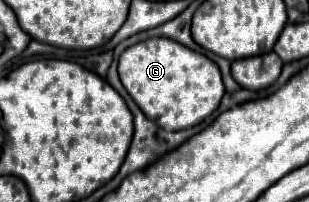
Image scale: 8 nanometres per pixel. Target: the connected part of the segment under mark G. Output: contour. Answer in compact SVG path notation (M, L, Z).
M165 37L147 39L125 49L119 57L119 77L145 117L173 131L201 123L219 107L225 93L221 71L211 59Z

